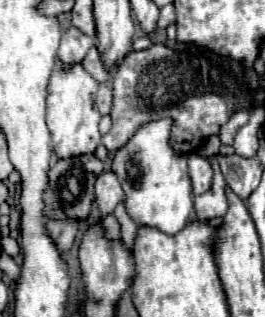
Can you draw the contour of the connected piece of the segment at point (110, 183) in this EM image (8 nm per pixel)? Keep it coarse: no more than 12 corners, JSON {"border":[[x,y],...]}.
{"border":[[102,172],[94,186],[94,202],[102,218],[124,200],[114,172]]}

